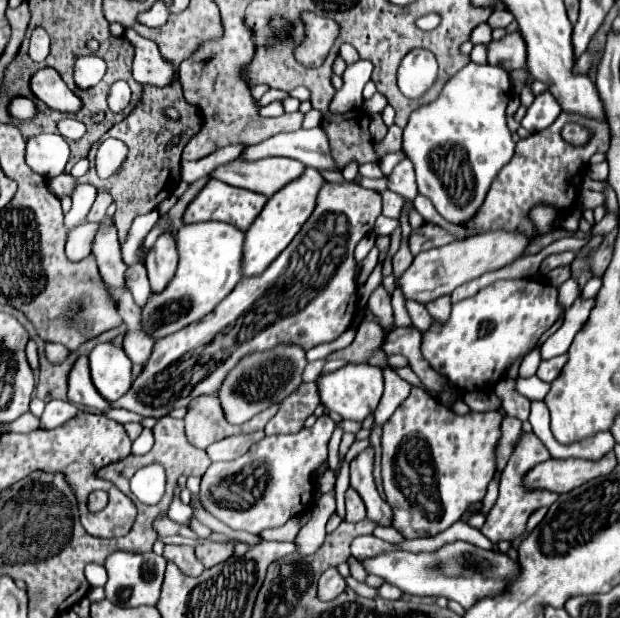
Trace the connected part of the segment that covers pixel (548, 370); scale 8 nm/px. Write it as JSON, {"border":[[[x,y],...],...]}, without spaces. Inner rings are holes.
{"border":[[[558,356],[558,358],[552,358],[552,360],[544,360],[540,364],[536,376],[540,380],[544,380],[544,382],[552,382],[560,374],[560,370],[562,370],[564,364],[566,364],[566,356]]]}

